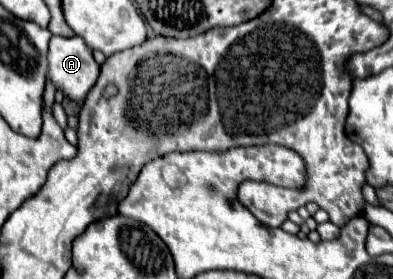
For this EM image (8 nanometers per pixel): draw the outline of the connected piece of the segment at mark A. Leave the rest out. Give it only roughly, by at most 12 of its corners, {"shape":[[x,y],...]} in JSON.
{"shape":[[52,36],[50,82],[84,102],[100,66],[80,36]]}

